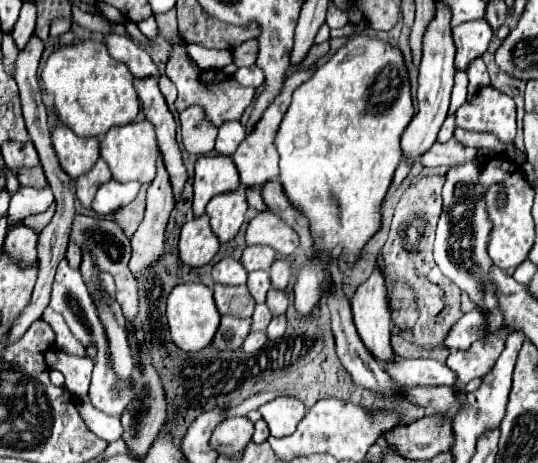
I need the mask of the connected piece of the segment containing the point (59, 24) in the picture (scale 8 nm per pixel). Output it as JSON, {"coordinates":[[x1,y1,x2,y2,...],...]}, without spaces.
{"coordinates":[[55,18,53,22,51,22,51,38,57,38,57,36,61,36,63,32,67,32,69,28,71,28,71,24,73,24,73,20,65,20,65,18]]}

